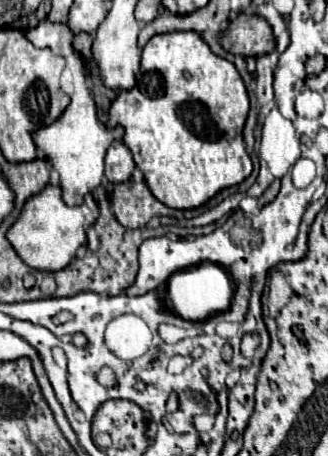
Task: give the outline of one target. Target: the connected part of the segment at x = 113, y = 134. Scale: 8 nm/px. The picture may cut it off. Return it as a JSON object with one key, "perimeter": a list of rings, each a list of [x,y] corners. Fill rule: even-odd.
{"perimeter":[[[43,21],[35,29],[29,29],[25,35],[33,45],[47,45],[55,55],[65,57],[66,66],[61,75],[61,83],[63,86],[69,86],[69,107],[53,125],[43,127],[35,133],[35,145],[37,145],[39,155],[45,161],[49,161],[53,165],[53,169],[57,169],[61,189],[63,189],[63,201],[67,205],[81,205],[83,197],[101,185],[105,153],[111,147],[111,143],[123,139],[124,129],[122,126],[105,129],[105,124],[99,123],[97,113],[95,113],[93,95],[87,89],[87,77],[83,73],[83,63],[81,63],[79,53],[71,45],[73,33],[67,25]]]}

